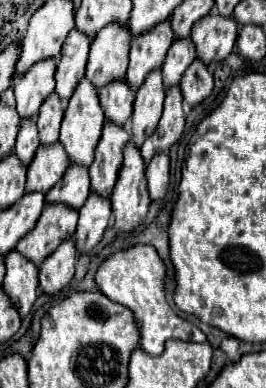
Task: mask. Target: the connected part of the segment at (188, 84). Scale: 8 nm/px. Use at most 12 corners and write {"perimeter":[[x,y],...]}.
{"perimeter":[[192,61],[180,89],[190,107],[212,93],[214,79]]}

